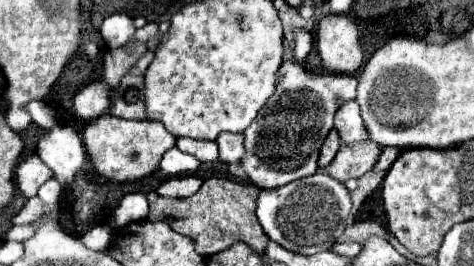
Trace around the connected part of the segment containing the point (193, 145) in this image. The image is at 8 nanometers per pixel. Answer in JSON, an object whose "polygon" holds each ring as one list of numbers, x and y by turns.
{"polygon":[[178,138,176,146,182,152,196,156,202,164,216,164,218,162,218,144,216,142,192,140,192,138]]}

